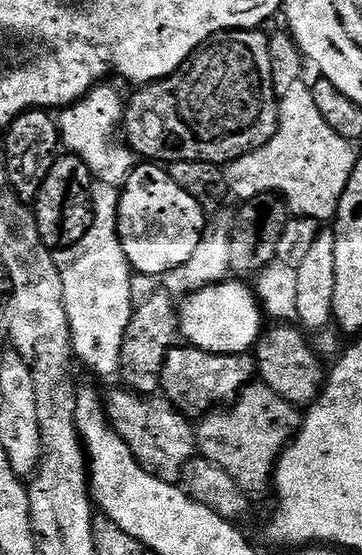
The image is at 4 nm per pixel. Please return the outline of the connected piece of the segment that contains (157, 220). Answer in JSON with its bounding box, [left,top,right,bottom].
[123,162,208,274]

